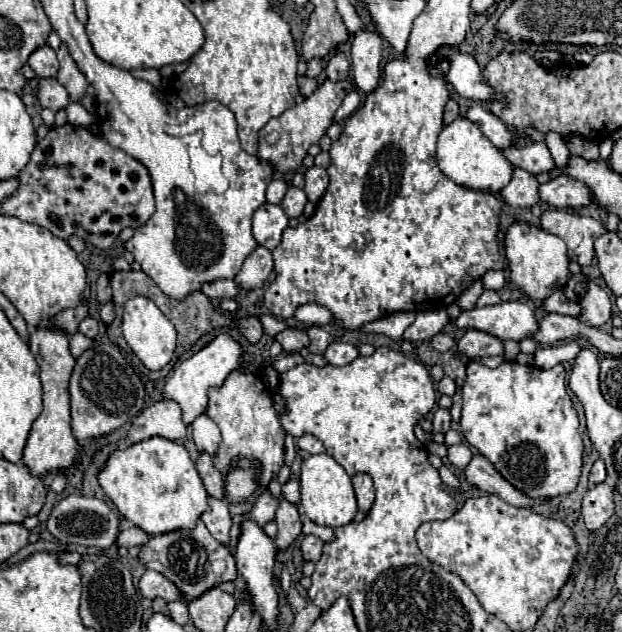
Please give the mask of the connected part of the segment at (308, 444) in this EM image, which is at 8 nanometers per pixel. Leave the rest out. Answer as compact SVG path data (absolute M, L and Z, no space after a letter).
M304 434L298 438L298 444L300 444L300 450L308 452L308 454L324 454L326 448L322 446L322 442L318 438L314 438L312 434Z

